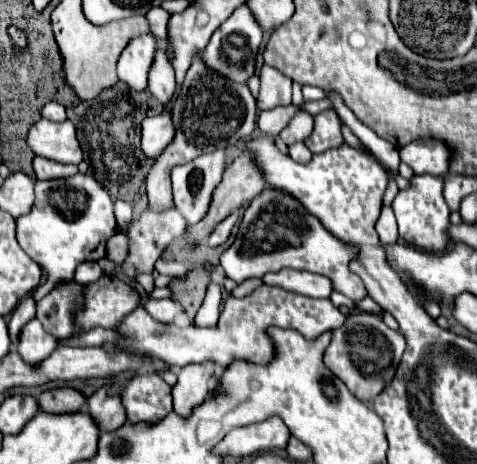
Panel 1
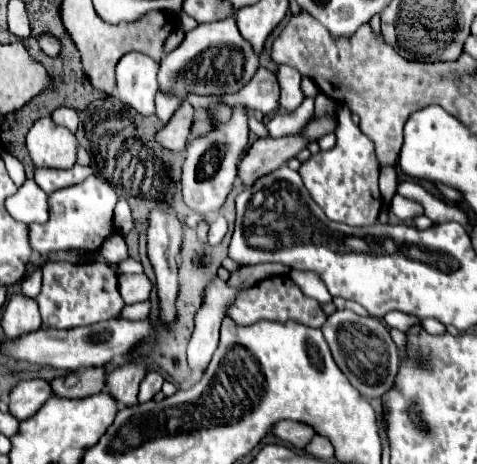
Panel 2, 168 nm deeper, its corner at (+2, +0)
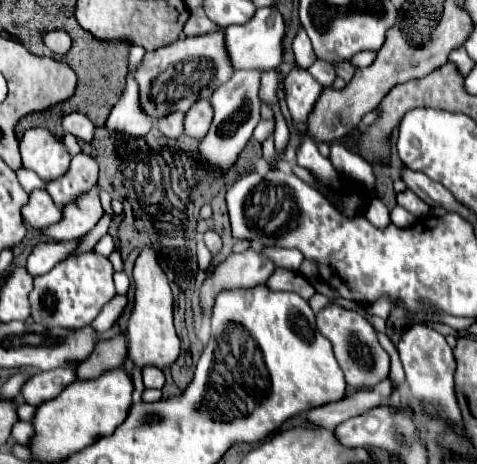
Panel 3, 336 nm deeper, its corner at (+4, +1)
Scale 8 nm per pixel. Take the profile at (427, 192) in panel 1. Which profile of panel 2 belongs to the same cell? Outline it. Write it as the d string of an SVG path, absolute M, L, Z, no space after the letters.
M395 194L395 198L389 204L391 214L395 214L399 220L413 220L423 214L423 206L415 200L407 200L401 194Z

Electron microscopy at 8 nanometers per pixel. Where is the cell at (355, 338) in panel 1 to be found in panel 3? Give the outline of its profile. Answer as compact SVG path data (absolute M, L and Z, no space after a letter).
M329 303L317 313L317 329L331 341L339 367L345 373L345 381L353 389L369 389L389 375L389 355L379 345L373 325L361 313Z

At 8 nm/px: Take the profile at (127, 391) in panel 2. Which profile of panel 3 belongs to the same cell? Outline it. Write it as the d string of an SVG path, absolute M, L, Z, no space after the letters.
M149 247L141 251L133 267L133 281L135 281L135 303L127 325L127 339L129 339L129 361L143 367L171 367L179 353L181 341L173 327L173 293L163 269L157 263L157 255L151 253Z

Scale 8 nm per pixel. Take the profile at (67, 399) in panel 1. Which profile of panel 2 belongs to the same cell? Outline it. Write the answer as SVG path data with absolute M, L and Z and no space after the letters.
M81 368L51 382L51 390L59 398L87 398L99 394L105 386L103 368Z

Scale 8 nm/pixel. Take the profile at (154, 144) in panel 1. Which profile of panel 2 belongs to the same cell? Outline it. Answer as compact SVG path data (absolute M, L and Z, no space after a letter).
M181 102L173 118L161 130L157 130L157 142L161 142L161 146L167 150L183 150L187 146L193 112L195 110L187 102Z

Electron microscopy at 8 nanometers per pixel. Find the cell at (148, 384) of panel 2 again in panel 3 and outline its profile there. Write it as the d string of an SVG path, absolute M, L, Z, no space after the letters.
M143 367L143 383L145 387L153 387L153 389L161 389L163 383L165 383L165 375L159 367Z

